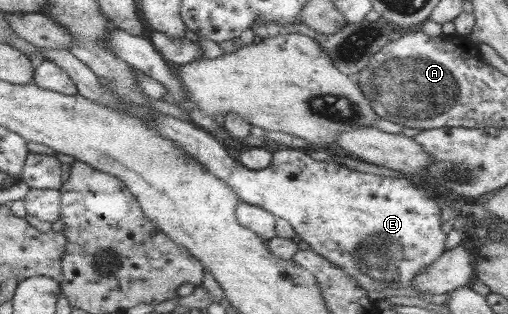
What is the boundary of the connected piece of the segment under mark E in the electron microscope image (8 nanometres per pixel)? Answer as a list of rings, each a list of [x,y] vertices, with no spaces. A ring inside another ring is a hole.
[[[42,48],[46,60],[55,63],[60,69],[70,76],[78,94],[82,98],[91,99],[92,102],[106,104],[109,108],[124,110],[133,116],[146,120],[159,134],[166,139],[171,139],[182,151],[194,158],[202,167],[212,175],[218,176],[227,186],[232,187],[240,200],[257,205],[272,213],[278,218],[285,219],[292,224],[297,237],[308,243],[310,250],[324,256],[330,263],[341,267],[348,275],[356,280],[358,287],[366,292],[383,292],[389,297],[418,297],[425,293],[412,288],[413,277],[433,261],[436,261],[446,247],[446,233],[440,223],[441,207],[430,199],[426,193],[418,189],[418,185],[403,177],[380,177],[371,173],[354,171],[335,160],[317,161],[310,155],[284,146],[273,147],[273,158],[268,167],[261,170],[251,170],[244,167],[237,159],[230,156],[221,140],[212,134],[197,127],[194,123],[184,122],[158,110],[148,107],[131,105],[121,101],[118,94],[110,91],[110,87],[100,84],[97,75],[82,63],[70,50],[53,50]]]

